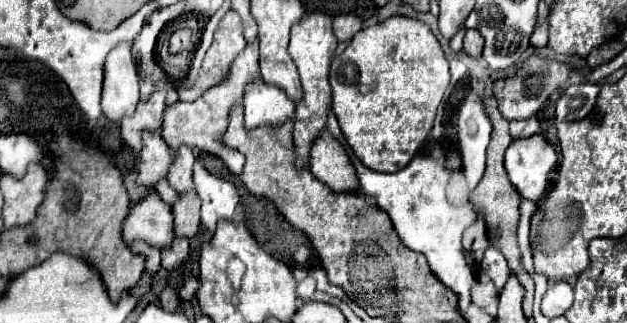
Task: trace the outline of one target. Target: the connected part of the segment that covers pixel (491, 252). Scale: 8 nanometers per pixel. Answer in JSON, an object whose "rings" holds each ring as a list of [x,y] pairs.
{"rings":[[[489,238],[489,246],[485,248],[485,254],[481,260],[481,270],[485,276],[489,276],[495,282],[497,290],[501,290],[505,286],[505,282],[511,274],[501,250],[495,246],[495,238]]]}

